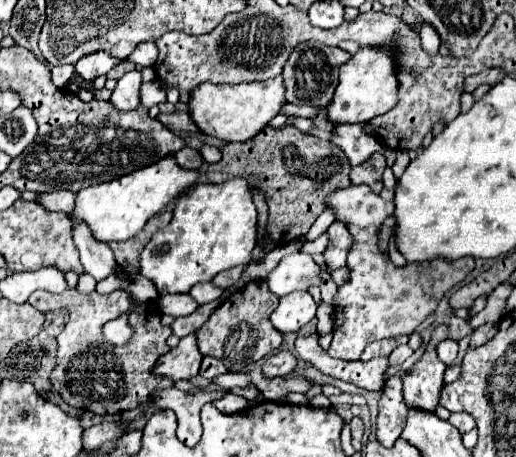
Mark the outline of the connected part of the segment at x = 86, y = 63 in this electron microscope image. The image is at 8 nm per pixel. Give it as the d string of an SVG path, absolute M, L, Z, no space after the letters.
M96 52L96 54L88 54L88 58L80 58L80 62L76 62L76 72L80 74L82 80L92 82L94 78L108 74L120 62L122 62L120 58L112 58L110 54Z

